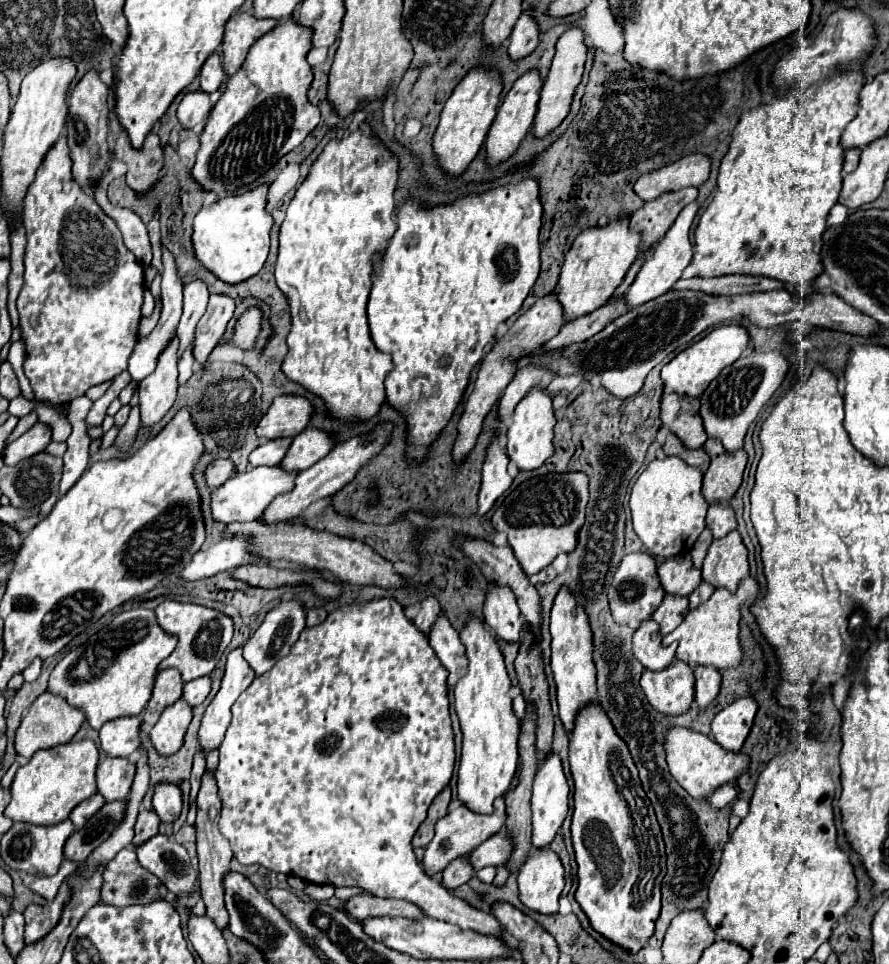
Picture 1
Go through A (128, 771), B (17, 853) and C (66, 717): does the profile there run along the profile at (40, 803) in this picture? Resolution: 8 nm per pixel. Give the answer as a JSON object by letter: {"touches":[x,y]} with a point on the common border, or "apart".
{"A":{"touches":[95,777]},"B":{"touches":[40,825]},"C":{"touches":[50,748]}}

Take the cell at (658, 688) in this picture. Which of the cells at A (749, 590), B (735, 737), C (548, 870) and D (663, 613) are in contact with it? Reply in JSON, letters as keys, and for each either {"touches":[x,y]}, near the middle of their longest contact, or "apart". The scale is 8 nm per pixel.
{"A":{"touches":[685,663]},"B":"apart","C":"apart","D":"apart"}

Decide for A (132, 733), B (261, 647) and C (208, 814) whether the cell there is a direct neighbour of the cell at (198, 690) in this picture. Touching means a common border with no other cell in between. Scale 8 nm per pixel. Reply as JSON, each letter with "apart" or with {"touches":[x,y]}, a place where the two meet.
{"A":"apart","B":"apart","C":"apart"}

